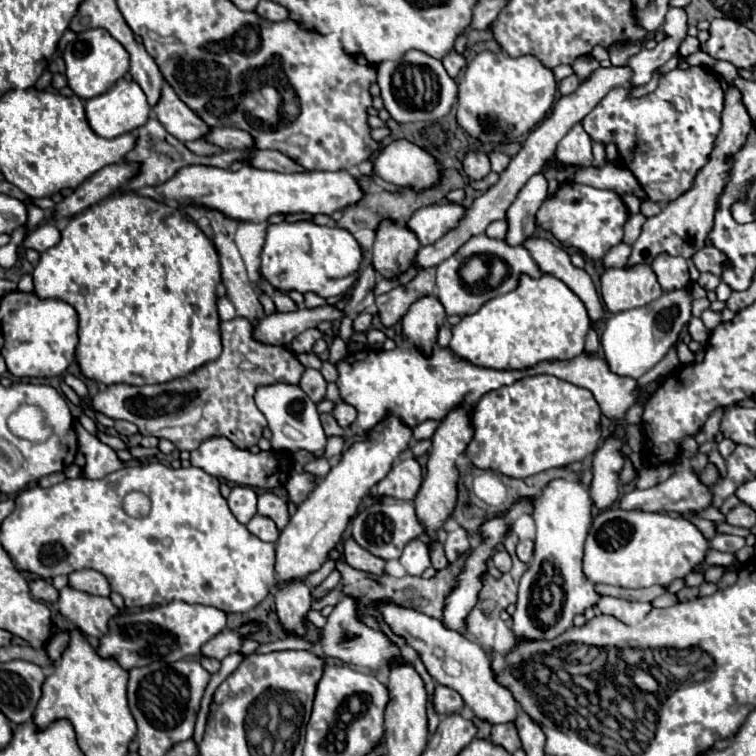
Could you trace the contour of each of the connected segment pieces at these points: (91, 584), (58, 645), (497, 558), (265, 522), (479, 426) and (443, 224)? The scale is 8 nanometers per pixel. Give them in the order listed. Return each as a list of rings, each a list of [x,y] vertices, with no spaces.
[[[79,570],[79,572],[73,572],[69,576],[69,584],[75,588],[75,590],[81,590],[81,592],[87,592],[87,594],[95,594],[95,596],[109,596],[109,582],[103,574],[95,572],[95,570]]]
[[[63,630],[63,632],[57,632],[49,642],[47,642],[47,652],[49,652],[49,658],[55,662],[61,660],[61,654],[63,650],[67,648],[69,644],[69,630]]]
[[[499,550],[495,556],[493,556],[493,564],[505,574],[511,570],[511,556],[505,552],[505,550]]]
[[[255,514],[251,520],[249,520],[249,524],[247,524],[247,530],[251,532],[251,534],[255,534],[257,538],[261,538],[263,542],[277,542],[277,538],[279,538],[279,528],[275,526],[275,522],[271,520],[271,518],[267,518],[267,516],[261,516],[261,514]]]
[[[551,374],[525,376],[513,382],[511,386],[503,386],[499,390],[487,392],[471,408],[469,418],[473,426],[473,438],[465,448],[465,456],[471,460],[475,468],[493,470],[511,478],[529,478],[549,468],[579,462],[597,450],[597,444],[601,438],[601,432],[599,432],[601,410],[593,394],[589,394],[589,390],[585,388],[579,388]]]
[[[431,204],[417,210],[405,226],[417,236],[421,246],[427,246],[437,242],[453,226],[457,226],[463,210],[465,208],[457,204]]]

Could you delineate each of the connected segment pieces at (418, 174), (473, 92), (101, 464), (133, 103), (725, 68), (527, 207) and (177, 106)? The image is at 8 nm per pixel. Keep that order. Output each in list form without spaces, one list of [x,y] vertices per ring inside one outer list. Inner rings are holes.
[[[393,140],[371,156],[373,174],[395,186],[429,186],[439,180],[439,164],[409,140]]]
[[[481,52],[467,64],[465,76],[459,82],[457,122],[485,146],[519,140],[543,122],[553,106],[555,92],[557,82],[553,72],[541,66],[535,56],[509,58],[505,54]]]
[[[76,422],[74,429],[77,434],[77,444],[79,452],[85,454],[87,464],[85,464],[85,478],[105,478],[107,474],[123,468],[125,464],[117,458],[115,450],[103,444],[97,436],[90,434],[84,427]]]
[[[123,78],[109,92],[85,100],[87,124],[101,138],[117,138],[121,134],[133,132],[135,128],[139,128],[139,126],[143,126],[147,122],[149,110],[151,108],[145,102],[145,94],[143,94],[141,86],[137,86],[137,82],[127,82]]]
[[[719,60],[719,62],[715,64],[715,72],[717,72],[727,84],[733,82],[733,78],[741,78],[739,72],[737,72],[737,68],[735,68],[731,62],[725,62],[725,60]]]
[[[533,174],[519,190],[515,202],[507,210],[509,230],[505,242],[509,242],[511,246],[519,246],[525,238],[533,236],[535,232],[533,214],[539,210],[545,198],[547,198],[547,180],[543,174]]]
[[[169,84],[163,86],[163,96],[161,102],[153,108],[159,122],[169,130],[175,138],[187,142],[187,140],[201,140],[209,134],[209,126],[193,114],[179,98],[173,94],[173,88]]]

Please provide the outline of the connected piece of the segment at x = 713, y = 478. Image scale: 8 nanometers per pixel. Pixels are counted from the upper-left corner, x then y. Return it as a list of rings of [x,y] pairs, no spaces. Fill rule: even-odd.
[[[707,464],[705,470],[699,474],[699,480],[701,480],[701,484],[705,484],[705,486],[711,488],[711,486],[719,480],[719,470],[717,470],[717,466],[715,466],[715,464]]]

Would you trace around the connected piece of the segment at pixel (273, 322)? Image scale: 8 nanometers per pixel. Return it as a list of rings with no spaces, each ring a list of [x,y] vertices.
[[[299,306],[293,314],[271,314],[259,320],[259,324],[253,330],[253,338],[261,344],[273,344],[273,346],[289,346],[291,340],[301,334],[307,328],[315,328],[323,320],[339,320],[341,312],[333,306],[321,306],[307,310],[305,306]]]

